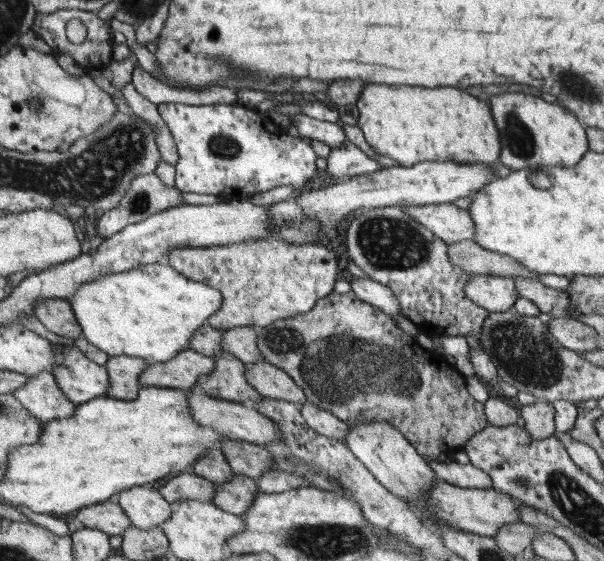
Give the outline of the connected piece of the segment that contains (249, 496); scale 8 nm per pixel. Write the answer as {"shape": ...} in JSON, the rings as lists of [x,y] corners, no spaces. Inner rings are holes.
{"shape":[[[235,475],[227,483],[215,483],[213,505],[227,511],[227,513],[241,517],[253,505],[257,493],[259,491],[257,491],[255,479],[245,477],[245,475]]]}

